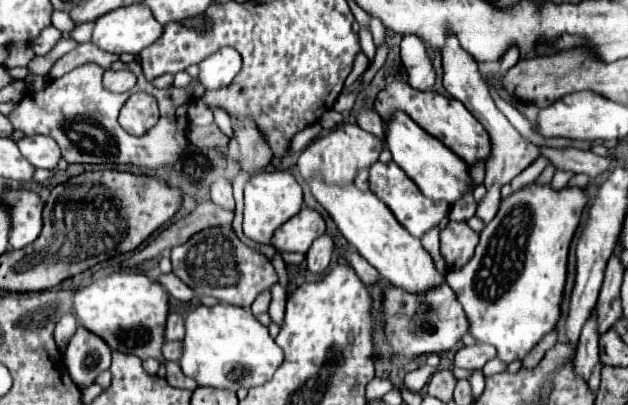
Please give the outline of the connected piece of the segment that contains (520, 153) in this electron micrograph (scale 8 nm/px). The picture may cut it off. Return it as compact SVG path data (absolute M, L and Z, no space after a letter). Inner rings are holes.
M449 37L445 47L443 47L443 71L445 71L443 87L449 91L449 95L453 95L457 101L461 101L471 111L475 115L475 119L489 133L491 153L485 159L485 181L483 181L487 187L487 195L477 207L477 215L485 223L489 223L499 209L501 185L509 183L513 177L517 177L521 171L525 171L537 157L541 157L541 145L535 145L533 141L527 141L525 137L521 137L521 133L517 129L513 129L513 125L507 121L507 117L497 109L495 101L489 95L485 81L481 79L481 73L477 69L477 61L473 61L473 57L469 57L469 53L465 53L461 49L457 37Z

